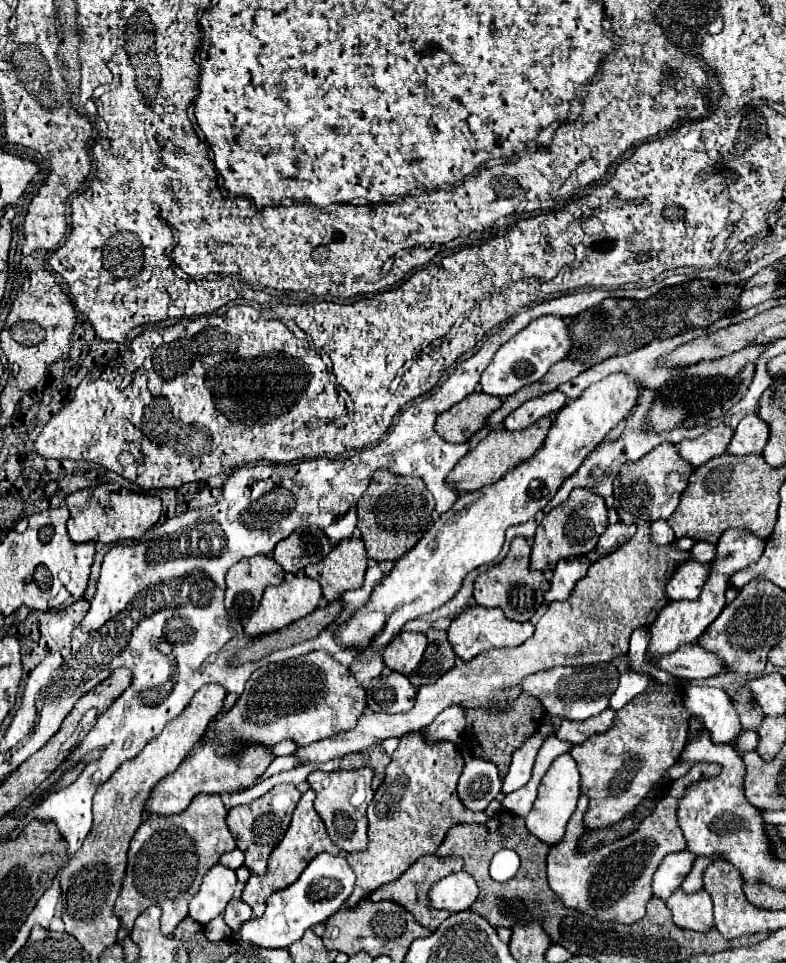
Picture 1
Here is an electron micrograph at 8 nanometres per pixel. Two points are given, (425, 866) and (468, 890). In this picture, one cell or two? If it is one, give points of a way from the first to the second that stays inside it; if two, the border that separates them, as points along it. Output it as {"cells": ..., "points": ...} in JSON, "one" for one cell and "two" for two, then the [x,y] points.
{"cells":"two","points":[[451,914],[449,911],[432,909],[429,904],[429,892],[435,882],[463,870]]}

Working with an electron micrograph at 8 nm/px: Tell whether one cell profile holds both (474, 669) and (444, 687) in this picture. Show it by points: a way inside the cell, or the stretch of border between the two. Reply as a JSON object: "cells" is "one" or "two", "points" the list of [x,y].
{"cells":"one","points":[[457,673]]}

